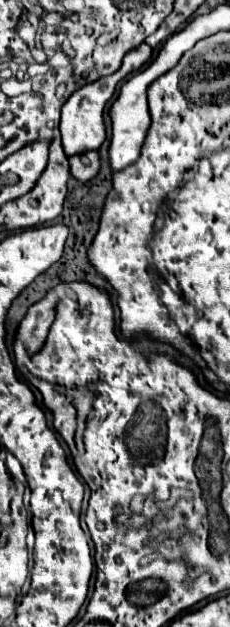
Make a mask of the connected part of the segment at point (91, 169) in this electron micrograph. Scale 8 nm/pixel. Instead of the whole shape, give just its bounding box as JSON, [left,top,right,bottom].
[69,152,99,184]

